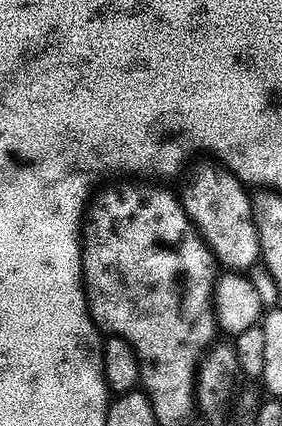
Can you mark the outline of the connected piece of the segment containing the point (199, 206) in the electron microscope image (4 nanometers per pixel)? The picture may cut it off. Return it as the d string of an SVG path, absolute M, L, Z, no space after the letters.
M220 163L212 165L191 166L188 177L188 190L182 193L184 209L188 213L193 225L200 231L200 236L208 242L208 248L212 250L216 259L228 271L248 271L261 260L261 247L259 231L256 230L255 215L253 213L253 198L243 181L235 173L229 173L227 168Z

